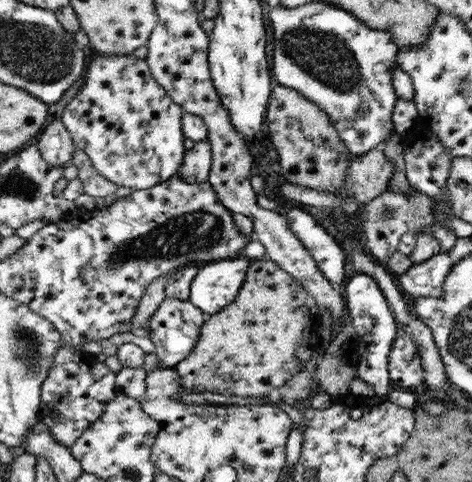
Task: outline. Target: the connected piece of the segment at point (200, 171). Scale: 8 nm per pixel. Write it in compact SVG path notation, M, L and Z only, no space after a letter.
M201 140L196 142L193 148L186 152L185 164L182 165L182 175L190 183L202 183L208 181L212 173L213 155L211 142Z

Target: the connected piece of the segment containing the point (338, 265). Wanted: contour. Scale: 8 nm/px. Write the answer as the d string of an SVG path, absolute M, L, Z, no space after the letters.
M293 208L285 215L288 228L313 256L322 274L336 287L344 274L344 252L338 242L304 209Z

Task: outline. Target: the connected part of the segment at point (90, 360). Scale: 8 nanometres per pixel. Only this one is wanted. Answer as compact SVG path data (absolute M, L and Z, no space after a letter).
M62 345L57 350L53 368L42 386L40 420L47 426L53 439L62 446L69 447L74 444L105 412L106 405L112 402L120 392L116 385L116 374L104 362L99 362L96 355L77 351L75 348Z

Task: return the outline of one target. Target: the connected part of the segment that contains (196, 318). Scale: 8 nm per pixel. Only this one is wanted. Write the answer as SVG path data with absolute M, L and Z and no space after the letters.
M165 298L147 323L147 333L155 346L155 353L160 358L161 366L174 366L184 361L193 352L200 340L202 326L207 316L189 300Z

